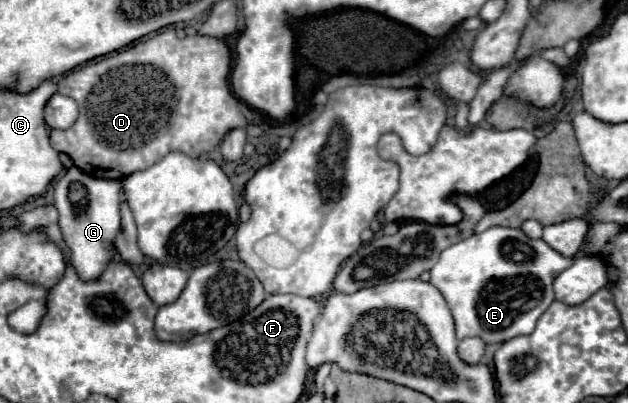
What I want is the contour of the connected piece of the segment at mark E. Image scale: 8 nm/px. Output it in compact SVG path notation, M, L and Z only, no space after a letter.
M490 227L484 233L470 235L468 239L454 243L446 251L442 251L438 263L430 269L430 283L442 293L452 311L458 341L466 337L480 337L486 345L496 345L510 341L518 335L530 335L536 329L540 315L554 301L554 277L560 275L566 267L570 267L572 261L574 259L558 255L542 239L526 237L522 229Z

